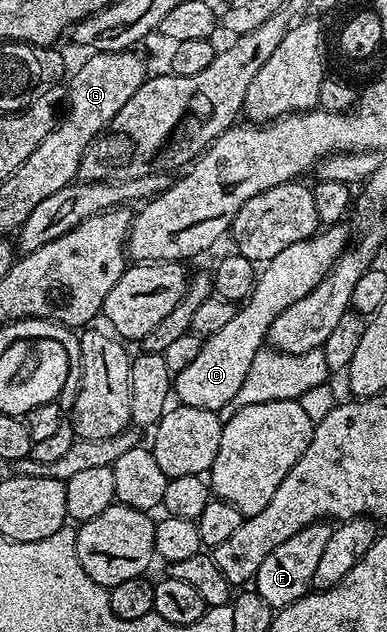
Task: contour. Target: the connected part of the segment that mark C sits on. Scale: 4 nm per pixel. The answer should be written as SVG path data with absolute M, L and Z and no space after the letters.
M335 225L319 230L304 241L296 241L296 245L288 245L288 249L276 253L276 257L265 263L258 271L258 280L254 282L252 293L235 310L232 321L228 321L220 333L205 336L200 353L192 360L192 365L173 376L172 391L181 406L217 412L222 406L228 405L239 392L252 366L252 357L263 350L274 318L284 313L288 305L300 301L300 297L312 293L334 268L342 252L347 250L351 239L344 228Z

